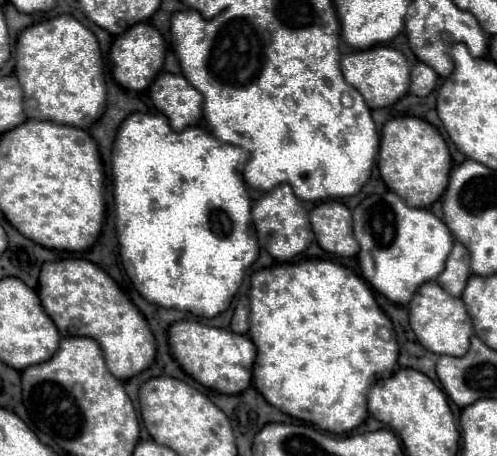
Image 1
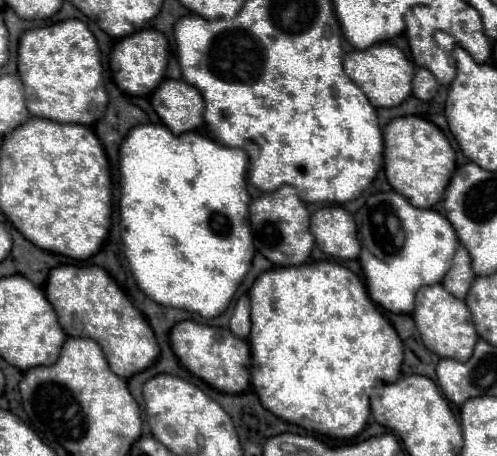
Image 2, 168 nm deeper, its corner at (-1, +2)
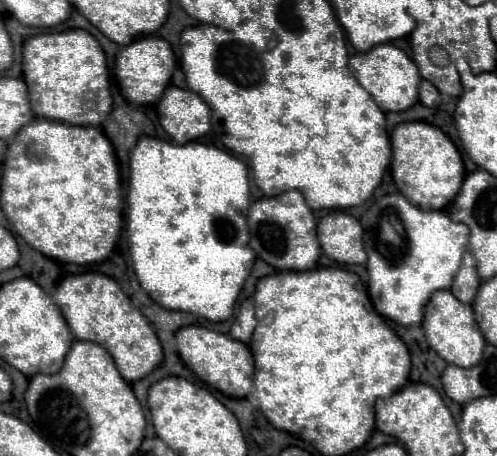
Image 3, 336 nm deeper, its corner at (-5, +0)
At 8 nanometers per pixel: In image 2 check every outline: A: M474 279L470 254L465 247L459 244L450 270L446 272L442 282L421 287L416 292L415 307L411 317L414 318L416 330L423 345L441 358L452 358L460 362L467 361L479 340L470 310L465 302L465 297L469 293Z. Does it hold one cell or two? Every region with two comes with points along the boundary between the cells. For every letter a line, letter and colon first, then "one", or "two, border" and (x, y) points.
A: two, border (441, 283), (447, 291), (464, 300)

